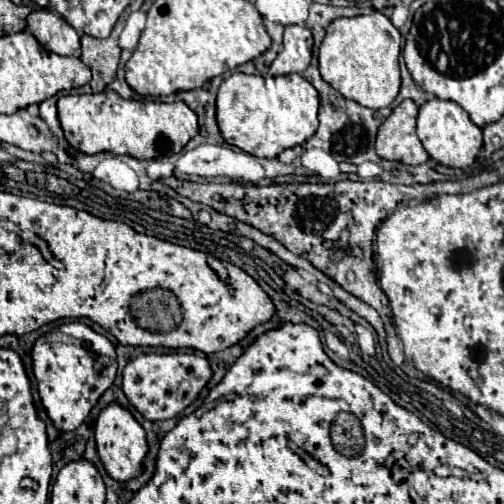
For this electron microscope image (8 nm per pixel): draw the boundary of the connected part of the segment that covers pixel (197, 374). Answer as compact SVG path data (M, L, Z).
M147 353L123 369L123 391L135 409L149 421L165 421L185 411L209 383L209 361L195 353Z

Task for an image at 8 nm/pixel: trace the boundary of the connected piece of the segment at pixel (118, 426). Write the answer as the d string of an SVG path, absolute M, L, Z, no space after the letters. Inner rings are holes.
M119 403L107 405L95 421L95 443L97 443L99 459L111 479L125 483L137 477L139 473L143 473L143 459L149 447L145 439L145 429L137 423L137 419L131 415L129 409L121 407Z

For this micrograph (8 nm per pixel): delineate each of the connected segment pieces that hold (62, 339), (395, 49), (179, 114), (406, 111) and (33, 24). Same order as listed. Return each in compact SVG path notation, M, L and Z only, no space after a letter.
M85 323L59 325L41 335L31 347L31 359L41 403L61 431L77 429L117 375L117 355L111 341Z
M379 11L359 17L341 17L331 21L319 49L319 73L343 97L355 103L381 109L393 103L401 87L399 58L401 33Z
M113 89L91 95L63 95L57 101L59 121L69 145L81 153L115 153L135 159L157 159L179 153L199 133L197 115L183 103L123 99Z
M411 99L401 101L377 131L375 149L381 159L419 165L429 159L415 133L417 105Z
M45 9L29 13L27 29L47 51L57 55L75 55L79 49L77 31L65 19Z

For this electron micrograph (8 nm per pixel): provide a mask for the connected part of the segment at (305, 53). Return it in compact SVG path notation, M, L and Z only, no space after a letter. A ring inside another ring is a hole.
M286 26L283 33L283 51L269 65L269 75L303 73L312 59L313 37L307 27Z

